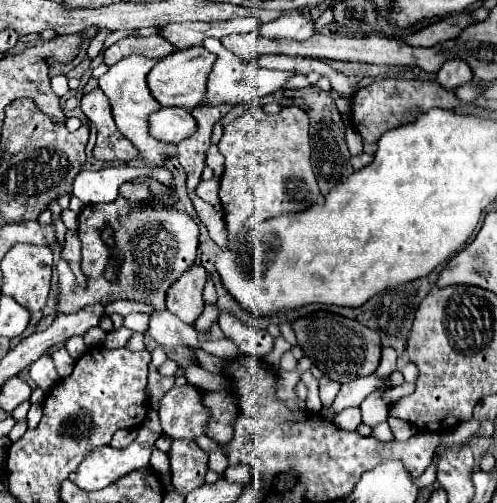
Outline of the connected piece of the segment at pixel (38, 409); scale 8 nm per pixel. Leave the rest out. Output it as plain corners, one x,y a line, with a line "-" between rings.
31,404
27,414
27,426
29,429
34,429
40,422
43,415
43,407
39,404

